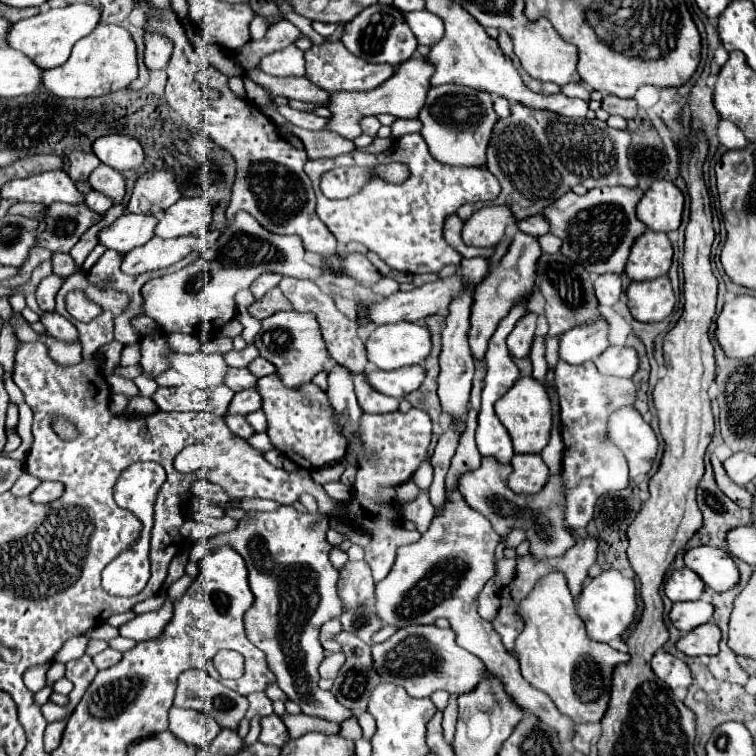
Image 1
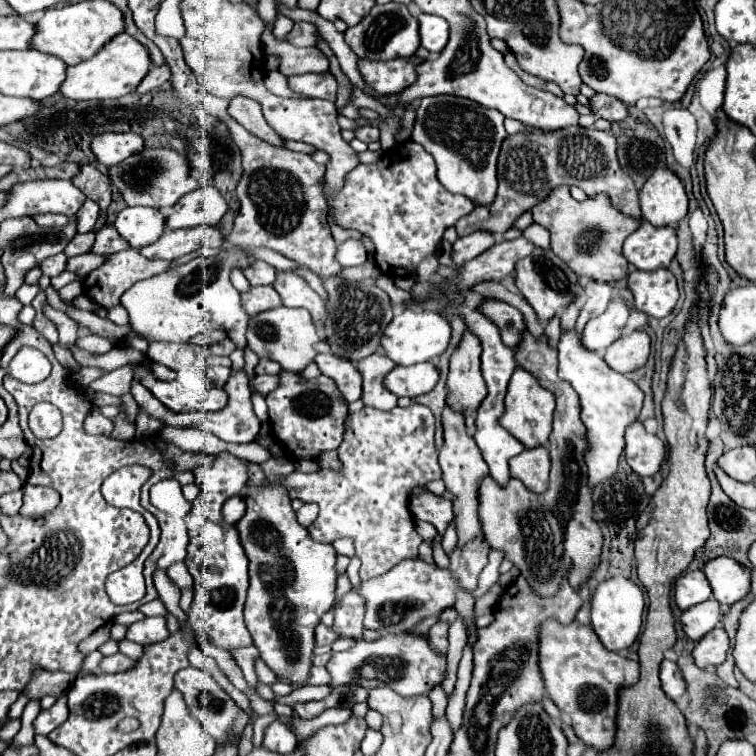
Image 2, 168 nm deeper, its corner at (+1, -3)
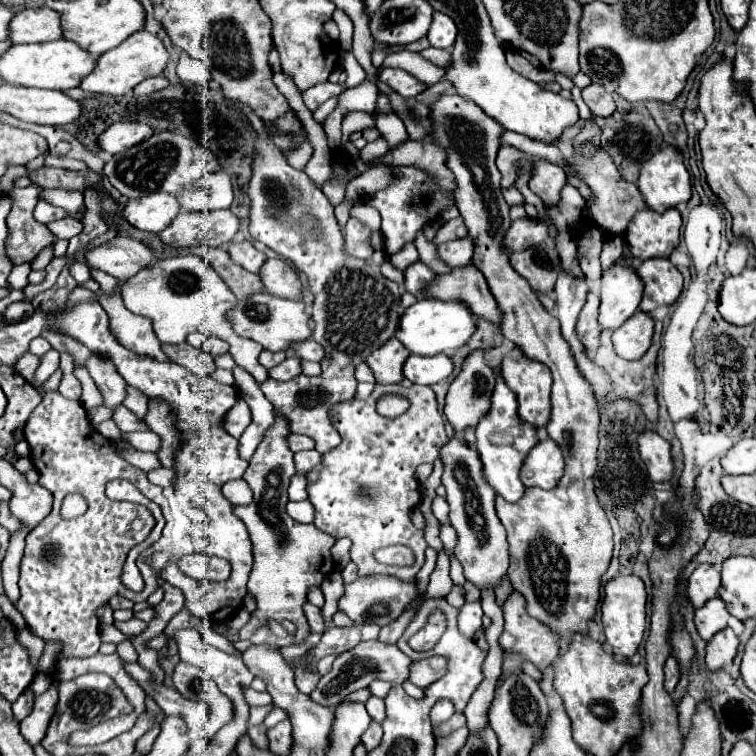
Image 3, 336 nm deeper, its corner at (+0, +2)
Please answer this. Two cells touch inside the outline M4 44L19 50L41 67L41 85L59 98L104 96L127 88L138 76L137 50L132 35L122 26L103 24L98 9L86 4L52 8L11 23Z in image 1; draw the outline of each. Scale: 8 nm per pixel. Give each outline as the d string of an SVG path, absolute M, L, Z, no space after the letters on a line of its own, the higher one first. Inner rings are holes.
M86 4L52 8L38 13L37 16L11 23L4 44L25 54L27 58L36 63L36 66L41 67L41 70L56 68L68 61L76 42L87 34L91 34L99 22L101 22L101 17L98 9Z
M99 22L91 34L76 42L66 63L43 70L41 85L59 98L83 99L104 96L127 88L136 76L137 50L132 35L122 26Z

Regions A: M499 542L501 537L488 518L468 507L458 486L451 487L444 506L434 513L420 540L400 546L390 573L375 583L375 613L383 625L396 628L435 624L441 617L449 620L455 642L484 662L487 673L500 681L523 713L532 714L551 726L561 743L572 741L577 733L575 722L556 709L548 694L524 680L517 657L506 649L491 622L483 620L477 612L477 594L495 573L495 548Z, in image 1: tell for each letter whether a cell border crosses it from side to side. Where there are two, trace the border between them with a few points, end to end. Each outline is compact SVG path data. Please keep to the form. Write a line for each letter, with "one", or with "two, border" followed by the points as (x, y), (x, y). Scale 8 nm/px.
A: one

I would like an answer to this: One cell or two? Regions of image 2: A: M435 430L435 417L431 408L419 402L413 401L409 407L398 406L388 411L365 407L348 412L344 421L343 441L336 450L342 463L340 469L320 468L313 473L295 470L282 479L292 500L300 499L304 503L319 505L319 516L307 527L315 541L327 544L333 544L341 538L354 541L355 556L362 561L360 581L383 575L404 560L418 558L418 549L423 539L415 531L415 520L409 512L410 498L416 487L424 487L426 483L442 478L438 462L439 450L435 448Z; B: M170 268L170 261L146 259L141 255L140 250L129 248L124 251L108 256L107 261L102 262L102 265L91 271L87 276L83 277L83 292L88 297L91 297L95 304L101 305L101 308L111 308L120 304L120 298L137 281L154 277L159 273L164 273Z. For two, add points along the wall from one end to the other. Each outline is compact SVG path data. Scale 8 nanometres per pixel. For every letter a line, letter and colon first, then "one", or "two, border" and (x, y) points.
A: one
B: one

